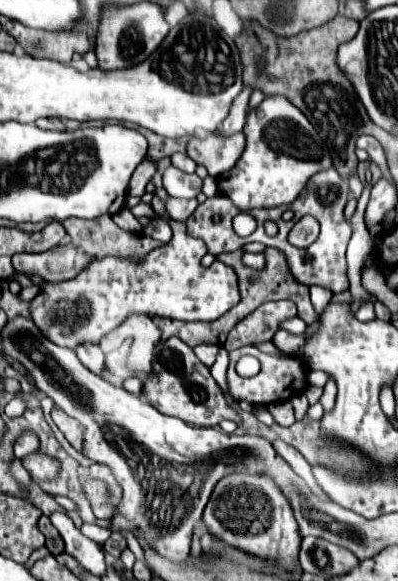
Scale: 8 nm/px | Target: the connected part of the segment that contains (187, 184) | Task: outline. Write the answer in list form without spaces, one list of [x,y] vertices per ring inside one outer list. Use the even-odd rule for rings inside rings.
[[[168,167],[164,171],[164,189],[170,197],[194,199],[202,189],[202,179],[196,173],[188,175],[176,167]]]

